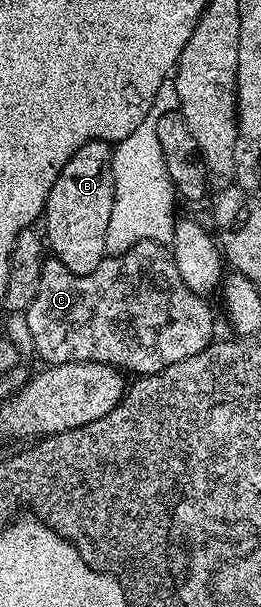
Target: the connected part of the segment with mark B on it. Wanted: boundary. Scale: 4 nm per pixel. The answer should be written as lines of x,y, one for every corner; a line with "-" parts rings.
87,142
70,156
70,160
62,168
58,180
54,180
54,188
50,188
50,196
44,205
42,215
43,233
46,235
46,246
51,257
58,259
70,272
89,274
102,264
108,254
106,248
106,227
110,225
110,212
114,208
114,180
112,179
113,147
107,142

